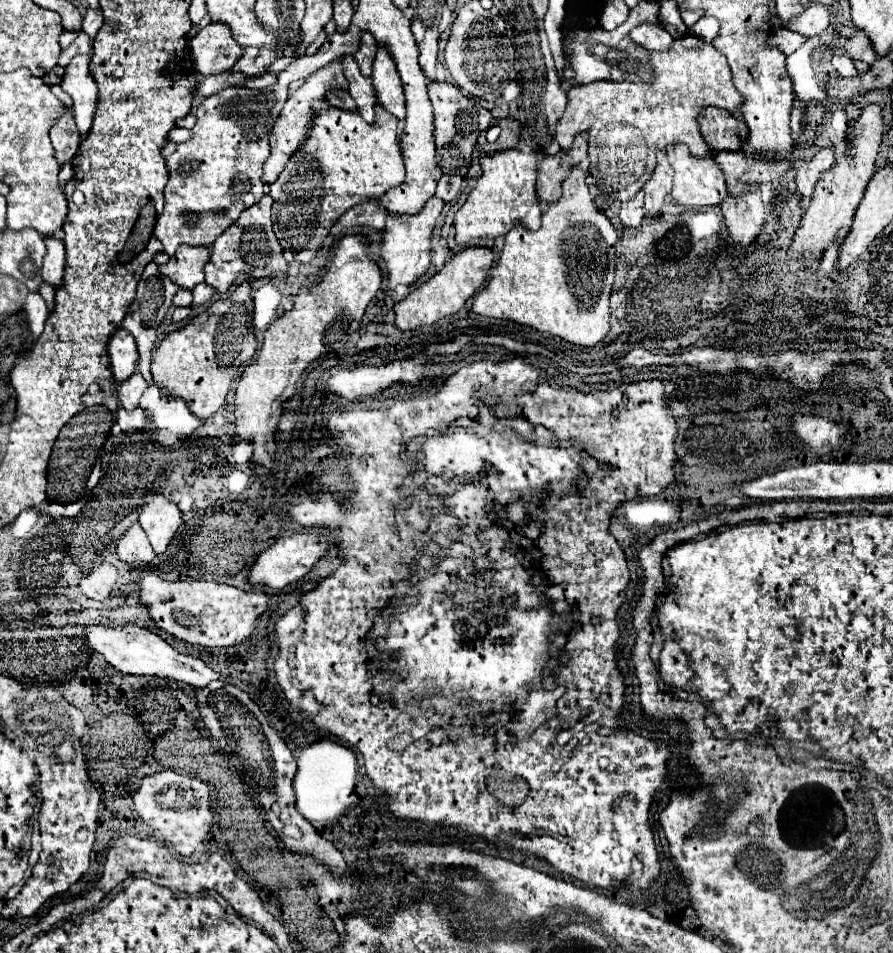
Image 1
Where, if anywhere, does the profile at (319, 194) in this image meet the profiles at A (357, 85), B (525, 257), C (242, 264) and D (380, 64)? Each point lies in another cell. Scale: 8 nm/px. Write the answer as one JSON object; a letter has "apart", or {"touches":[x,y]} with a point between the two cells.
{"A":{"touches":[364,119]},"B":"apart","C":{"touches":[272,222]},"D":{"touches":[389,112]}}

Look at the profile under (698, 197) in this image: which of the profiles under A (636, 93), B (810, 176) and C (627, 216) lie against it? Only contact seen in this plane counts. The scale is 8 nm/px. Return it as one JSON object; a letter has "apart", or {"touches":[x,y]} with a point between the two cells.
{"A":{"touches":[689,150]},"B":"apart","C":"apart"}

